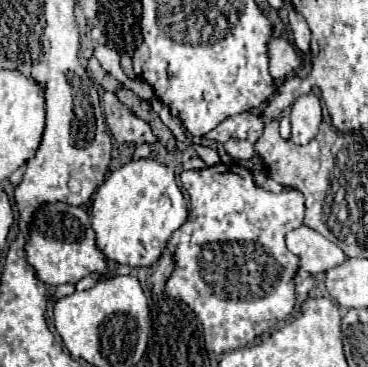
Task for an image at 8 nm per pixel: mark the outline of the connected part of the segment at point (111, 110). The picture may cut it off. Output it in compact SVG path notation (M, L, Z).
M106 91L102 95L102 109L106 115L108 129L118 143L134 143L134 145L156 143L156 135L152 133L150 125L146 121L142 121L140 117L136 117L130 111L130 107L120 103L116 93Z

